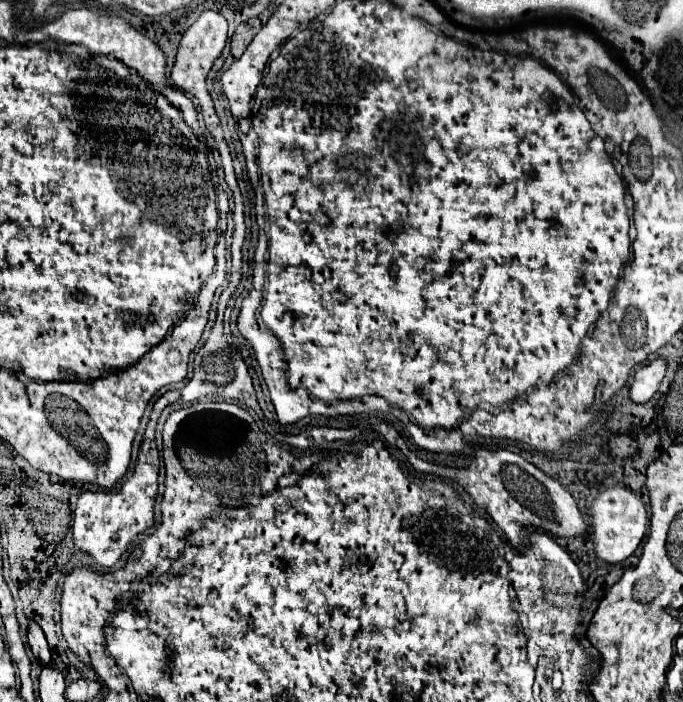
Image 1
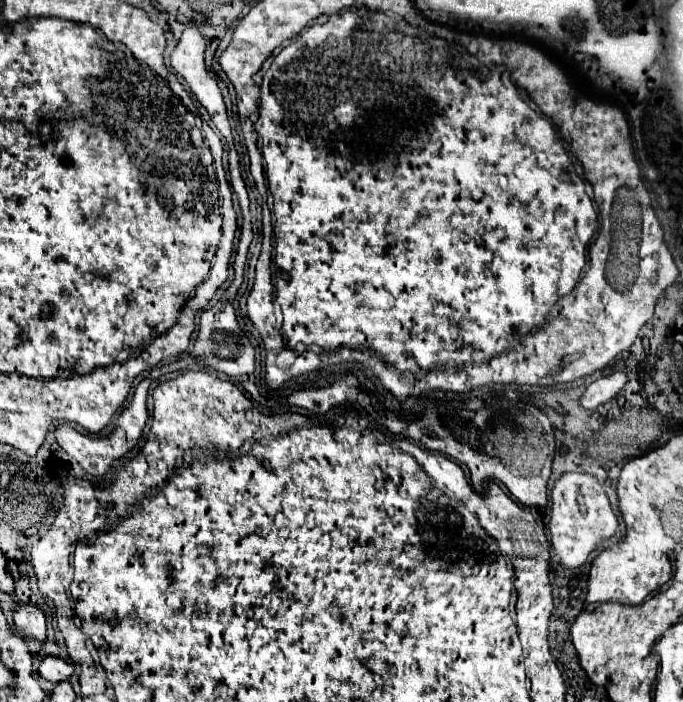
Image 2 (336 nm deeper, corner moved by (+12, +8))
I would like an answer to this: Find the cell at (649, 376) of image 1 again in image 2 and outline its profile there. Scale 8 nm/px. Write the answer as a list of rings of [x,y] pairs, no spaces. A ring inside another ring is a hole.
[[[616,370],[608,376],[602,376],[586,388],[584,396],[580,398],[580,404],[588,410],[598,408],[608,400],[612,400],[614,396],[618,396],[626,384],[628,384],[628,374],[624,370]]]

